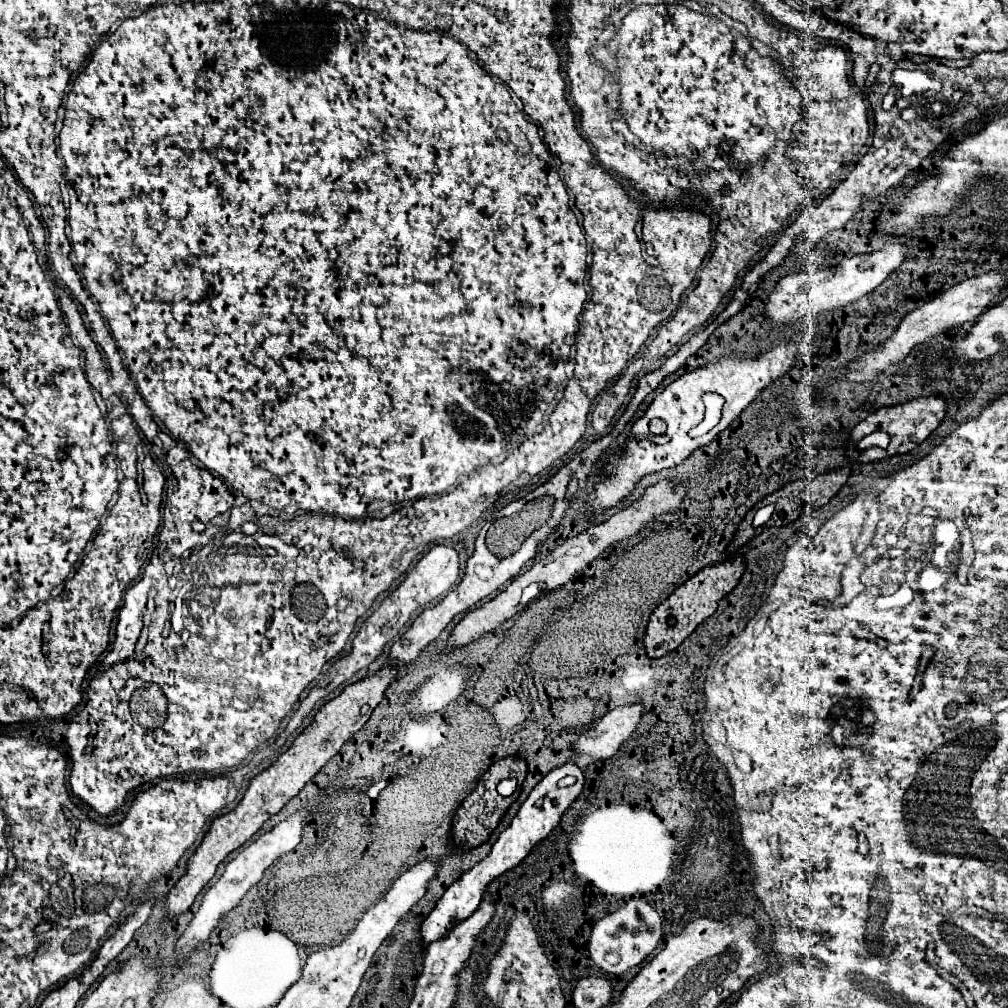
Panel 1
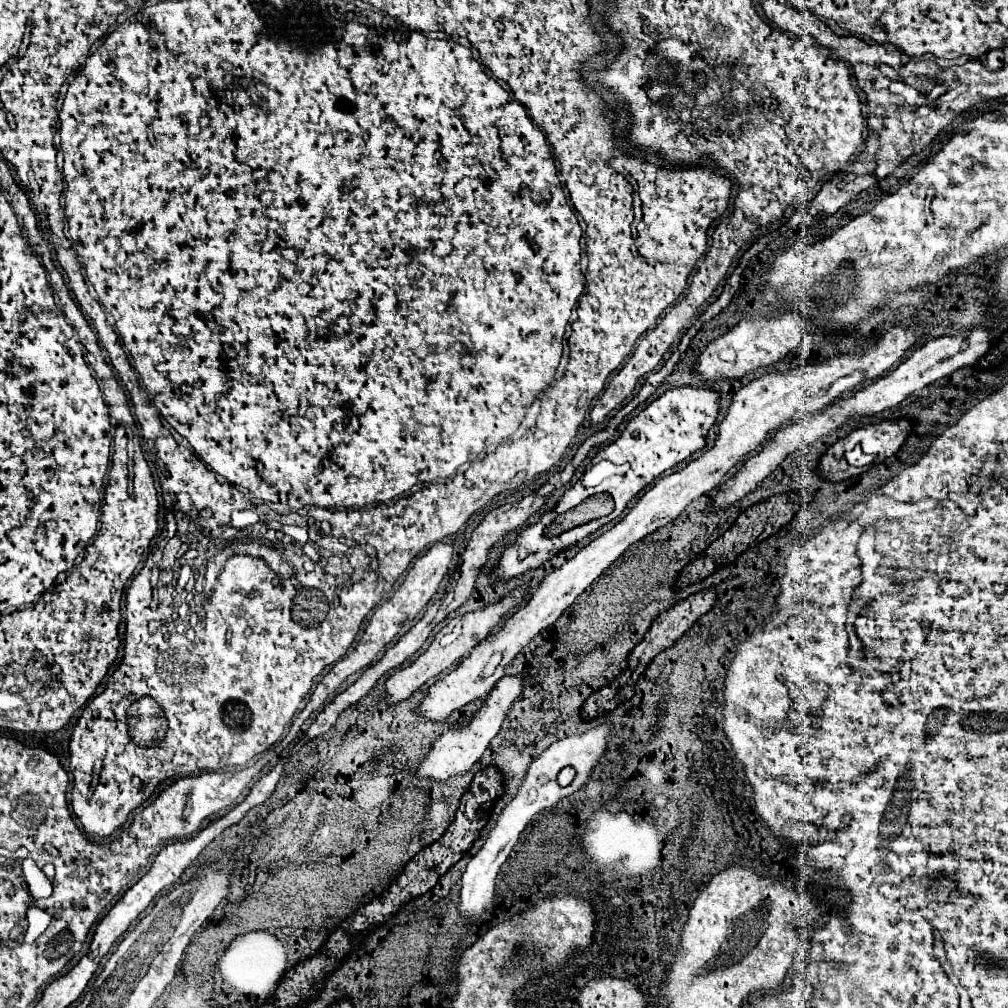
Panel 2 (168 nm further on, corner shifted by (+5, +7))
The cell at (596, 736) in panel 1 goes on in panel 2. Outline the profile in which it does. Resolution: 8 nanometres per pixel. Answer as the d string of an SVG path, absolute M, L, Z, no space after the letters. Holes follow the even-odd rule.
M596 727L588 733L576 735L576 737L566 737L560 739L556 743L552 743L540 757L536 757L532 761L532 765L526 771L526 777L516 793L516 797L502 809L496 825L490 829L486 843L482 845L482 849L472 857L472 861L466 867L466 873L462 875L462 891L460 891L460 915L462 917L472 917L472 919L482 919L484 911L488 907L492 907L492 899L494 899L494 879L502 867L502 863L508 859L512 847L518 843L520 833L524 831L524 827L528 825L528 821L542 809L548 809L552 805L556 805L560 799L572 795L574 791L578 791L586 779L588 773L594 769L596 761L600 759L600 755L606 749L606 741L610 737L610 727ZM564 767L574 767L576 769L576 777L568 787L560 787L558 785L558 773Z

